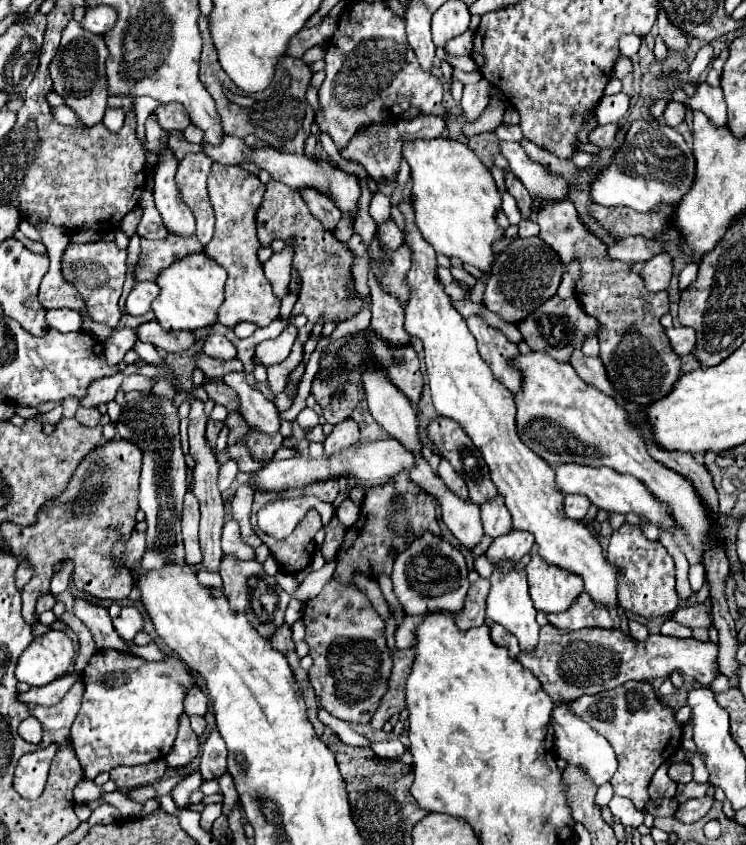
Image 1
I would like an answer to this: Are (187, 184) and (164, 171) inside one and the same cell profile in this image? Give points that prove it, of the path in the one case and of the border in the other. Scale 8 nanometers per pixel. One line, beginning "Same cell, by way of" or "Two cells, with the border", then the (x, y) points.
Two cells, with the border (179, 163), (175, 181), (177, 182), (177, 189), (180, 191), (182, 200), (184, 200), (185, 205), (188, 205), (195, 218), (195, 234)

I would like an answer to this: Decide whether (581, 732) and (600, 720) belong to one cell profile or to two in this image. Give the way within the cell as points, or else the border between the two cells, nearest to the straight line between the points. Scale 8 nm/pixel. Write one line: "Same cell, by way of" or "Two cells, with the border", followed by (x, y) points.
Two cells, with the border (569, 705), (569, 709), (576, 716), (579, 716), (596, 730), (598, 734), (601, 734), (614, 749), (618, 767), (617, 772), (609, 782)

